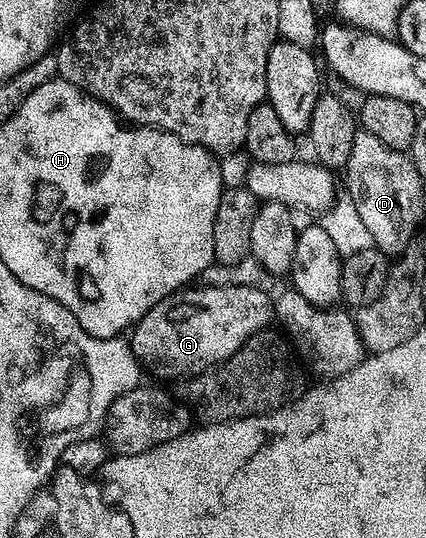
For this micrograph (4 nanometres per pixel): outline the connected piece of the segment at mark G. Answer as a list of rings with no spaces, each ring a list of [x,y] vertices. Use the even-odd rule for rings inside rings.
[[[197,285],[170,295],[168,299],[151,308],[132,328],[133,352],[146,368],[158,367],[161,371],[170,371],[173,375],[181,375],[180,377],[210,370],[224,359],[230,359],[238,349],[249,342],[252,335],[268,324],[265,322],[271,319],[271,299],[265,294],[259,287],[211,288]]]

